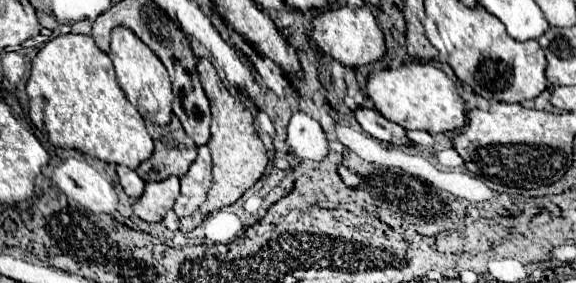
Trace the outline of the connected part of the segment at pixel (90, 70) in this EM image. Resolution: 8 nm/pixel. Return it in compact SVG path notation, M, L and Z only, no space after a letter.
M59 35L49 39L45 47L31 59L31 75L27 81L29 95L29 117L37 129L46 133L51 145L63 149L77 149L91 157L97 157L107 163L125 165L137 169L139 163L147 161L153 153L153 139L147 133L145 121L139 111L123 95L111 59L95 45L89 35Z

